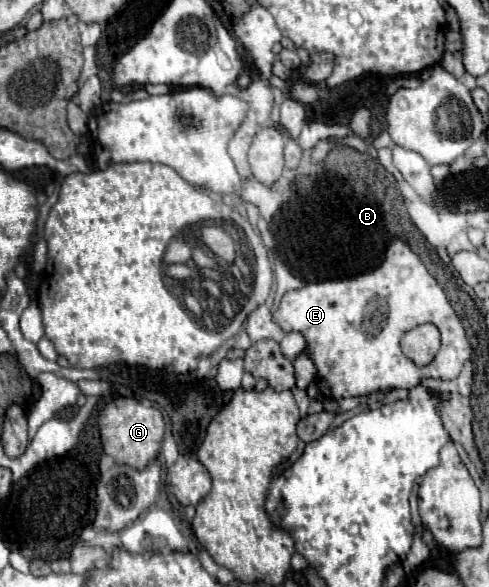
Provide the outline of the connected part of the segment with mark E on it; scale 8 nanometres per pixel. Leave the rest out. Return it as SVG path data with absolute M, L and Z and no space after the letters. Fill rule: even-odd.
M394 240L386 252L384 262L368 274L360 274L358 278L348 278L348 280L306 284L300 290L292 290L284 294L278 310L274 312L274 322L278 322L286 332L298 330L304 334L306 348L318 368L316 384L324 398L336 398L336 400L348 396L364 396L384 388L414 388L420 384L422 378L454 380L460 374L464 362L470 360L472 354L470 342L464 336L464 328L454 308L450 306L446 294L436 284L436 280L428 274L422 260L402 240ZM428 322L440 330L442 346L428 366L418 368L402 354L398 342L408 330Z

